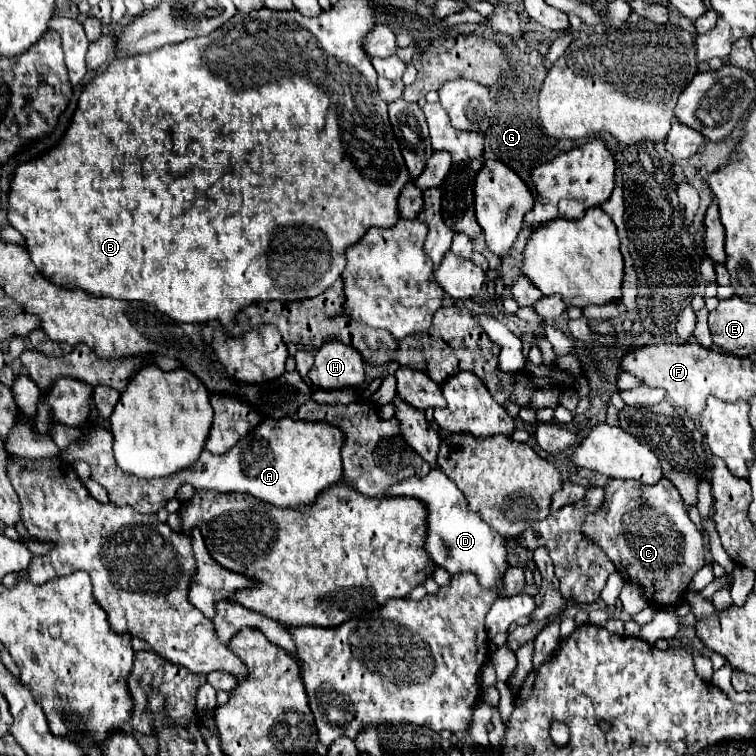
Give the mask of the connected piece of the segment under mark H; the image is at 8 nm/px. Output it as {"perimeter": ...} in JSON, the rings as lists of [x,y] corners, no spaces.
{"perimeter":[[[326,342],[316,352],[308,378],[314,386],[326,390],[358,388],[366,380],[362,356],[342,342]]]}

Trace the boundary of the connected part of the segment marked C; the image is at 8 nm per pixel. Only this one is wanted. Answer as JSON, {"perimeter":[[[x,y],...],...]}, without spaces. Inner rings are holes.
{"perimeter":[[[608,478],[602,512],[586,516],[582,534],[608,554],[626,582],[644,586],[644,596],[654,606],[676,606],[692,576],[704,566],[704,536],[688,518],[684,500],[668,478],[652,486],[638,484],[638,480]]]}

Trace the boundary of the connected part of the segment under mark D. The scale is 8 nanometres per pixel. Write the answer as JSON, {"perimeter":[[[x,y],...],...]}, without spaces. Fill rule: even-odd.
{"perimeter":[[[432,468],[424,478],[414,474],[400,482],[390,484],[386,488],[388,496],[410,496],[420,500],[426,506],[426,542],[424,550],[434,560],[434,564],[442,566],[450,574],[454,572],[474,572],[484,588],[496,586],[500,582],[502,572],[506,570],[506,542],[494,528],[490,528],[478,514],[466,508],[466,498],[456,488],[452,480],[438,468]]]}

